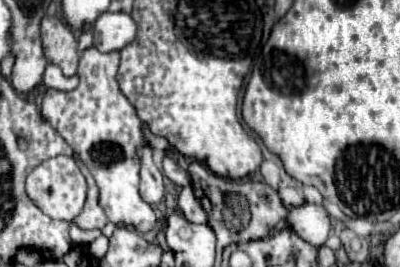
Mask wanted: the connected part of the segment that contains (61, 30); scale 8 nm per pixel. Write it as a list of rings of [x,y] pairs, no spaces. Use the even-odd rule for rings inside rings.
[[[44,16],[42,22],[42,48],[50,64],[60,66],[66,78],[76,74],[78,68],[78,42],[70,28],[58,16]]]

